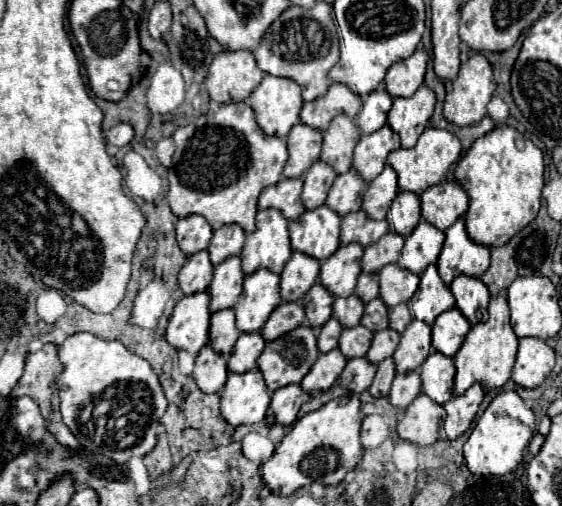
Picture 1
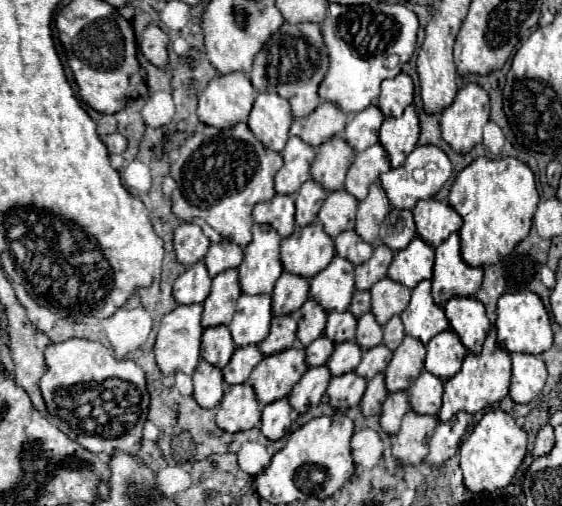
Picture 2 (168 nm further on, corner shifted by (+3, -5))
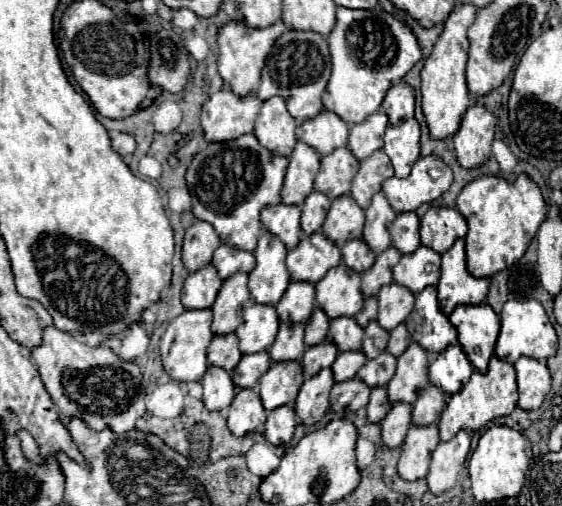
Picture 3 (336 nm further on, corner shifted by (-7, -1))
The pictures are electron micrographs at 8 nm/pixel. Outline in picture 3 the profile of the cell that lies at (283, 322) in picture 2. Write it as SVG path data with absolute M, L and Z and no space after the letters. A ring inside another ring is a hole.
M281 322L279 324L279 334L269 348L271 360L273 362L285 362L285 360L301 360L305 352L305 342L303 342L303 322Z

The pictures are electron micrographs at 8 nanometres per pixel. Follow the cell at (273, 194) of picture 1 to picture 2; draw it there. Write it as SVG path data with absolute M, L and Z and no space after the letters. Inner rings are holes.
M275 194L269 202L261 202L253 208L253 218L259 224L269 224L281 238L295 230L295 202L293 196Z

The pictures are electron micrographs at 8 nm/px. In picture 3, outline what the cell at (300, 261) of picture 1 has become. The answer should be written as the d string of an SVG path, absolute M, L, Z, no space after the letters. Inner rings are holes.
M289 282L275 308L281 322L305 322L315 308L315 286L311 282Z

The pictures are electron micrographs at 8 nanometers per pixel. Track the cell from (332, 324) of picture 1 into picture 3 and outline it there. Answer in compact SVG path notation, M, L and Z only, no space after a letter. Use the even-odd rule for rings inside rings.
M321 342L321 344L315 344L315 346L309 346L305 350L305 356L301 360L301 366L303 366L303 372L307 376L313 376L317 374L319 370L331 366L337 358L337 346L331 344L331 342Z

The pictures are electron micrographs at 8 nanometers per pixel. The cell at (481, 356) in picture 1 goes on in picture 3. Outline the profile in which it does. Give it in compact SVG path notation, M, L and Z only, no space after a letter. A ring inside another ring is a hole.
M491 358L487 374L473 372L471 380L457 392L449 396L447 408L441 414L439 420L439 432L441 440L453 438L461 428L463 430L479 430L485 424L489 424L497 416L507 416L517 406L517 382L515 382L515 366L507 360Z

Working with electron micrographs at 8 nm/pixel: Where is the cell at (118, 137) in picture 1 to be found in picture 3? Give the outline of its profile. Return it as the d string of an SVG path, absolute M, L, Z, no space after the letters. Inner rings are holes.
M113 134L113 150L119 154L119 156L125 156L125 154L133 154L135 150L135 138L131 134Z

